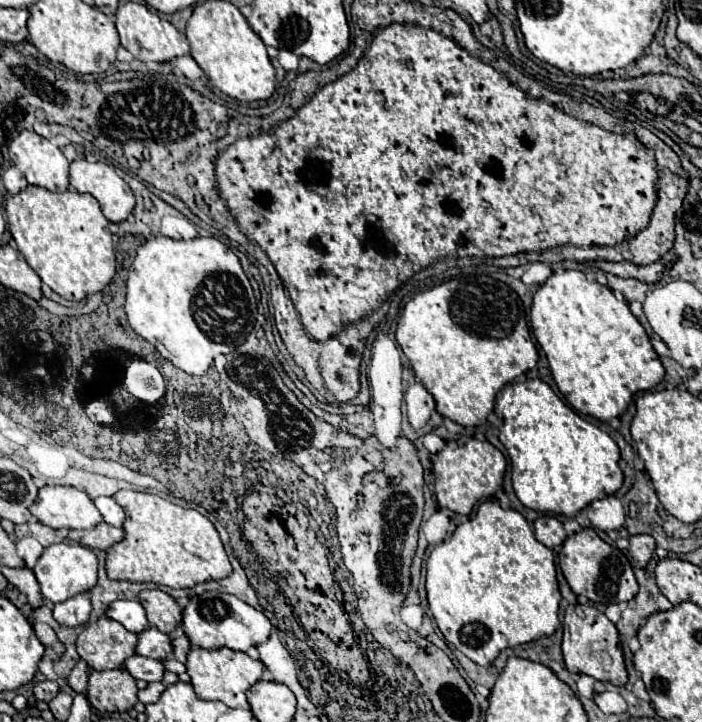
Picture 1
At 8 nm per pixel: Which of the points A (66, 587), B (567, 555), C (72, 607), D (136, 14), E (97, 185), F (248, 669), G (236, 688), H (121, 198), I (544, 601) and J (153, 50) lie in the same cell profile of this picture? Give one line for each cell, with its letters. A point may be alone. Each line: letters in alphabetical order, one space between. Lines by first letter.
A
B
C
D J
E H
F G
I

